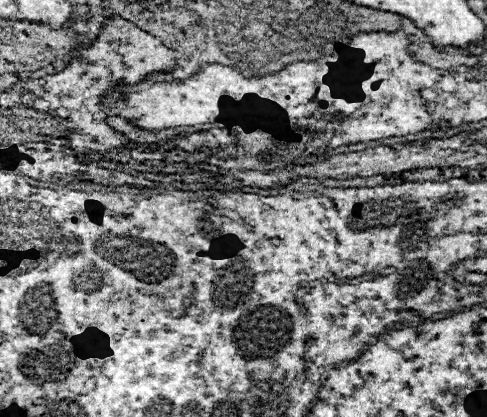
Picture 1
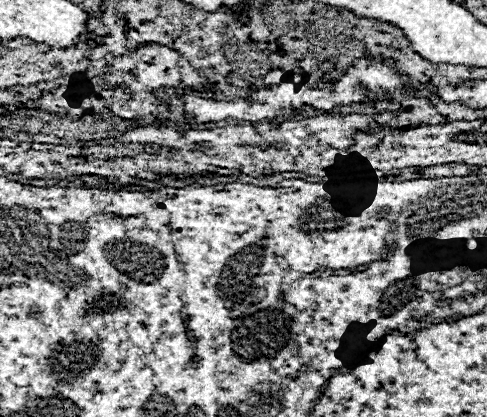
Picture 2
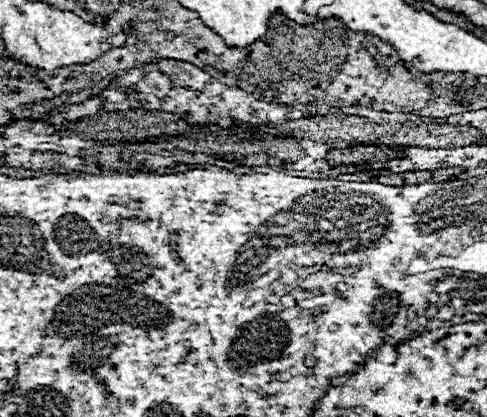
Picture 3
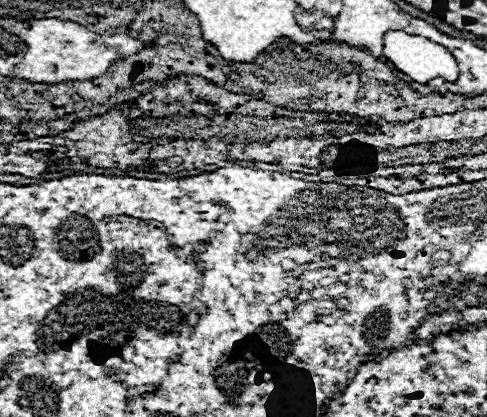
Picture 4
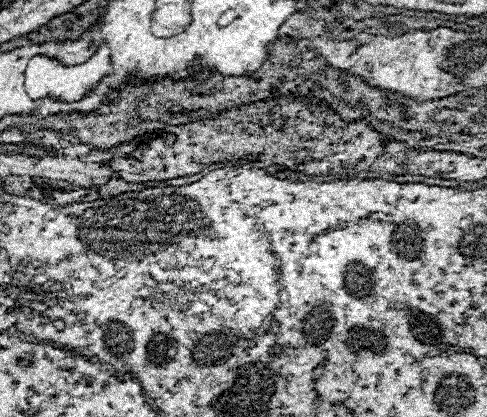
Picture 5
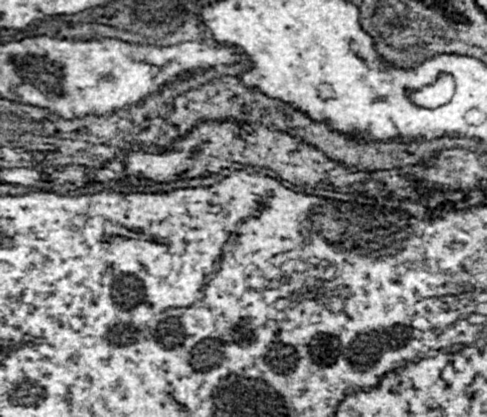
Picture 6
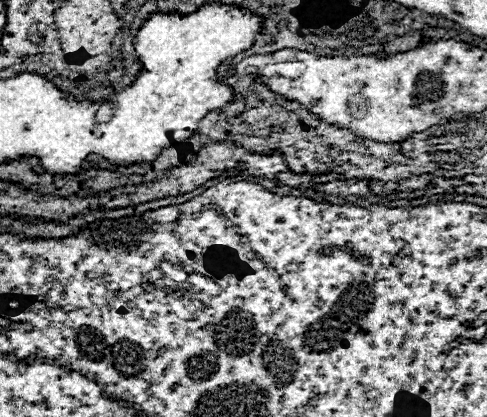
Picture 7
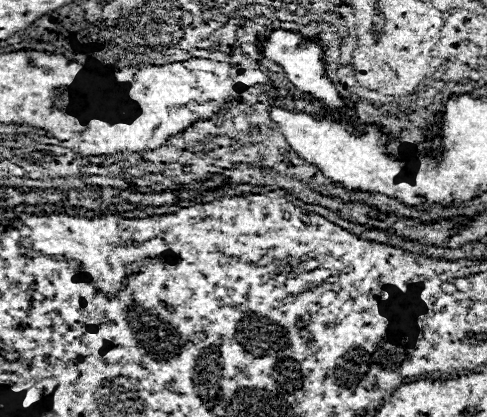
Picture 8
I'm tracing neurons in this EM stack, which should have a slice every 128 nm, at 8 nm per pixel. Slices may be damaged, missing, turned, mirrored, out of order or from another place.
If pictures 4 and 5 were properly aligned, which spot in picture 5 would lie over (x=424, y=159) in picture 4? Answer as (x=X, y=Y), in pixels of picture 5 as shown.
(x=62, y=159)

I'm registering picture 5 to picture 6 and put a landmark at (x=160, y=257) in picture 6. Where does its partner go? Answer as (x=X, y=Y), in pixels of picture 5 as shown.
(x=326, y=257)

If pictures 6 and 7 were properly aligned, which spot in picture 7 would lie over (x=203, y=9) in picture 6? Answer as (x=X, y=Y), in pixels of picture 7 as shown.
(x=283, y=9)

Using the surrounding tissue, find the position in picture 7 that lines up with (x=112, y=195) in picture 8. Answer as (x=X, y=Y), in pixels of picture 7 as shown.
(x=374, y=195)

